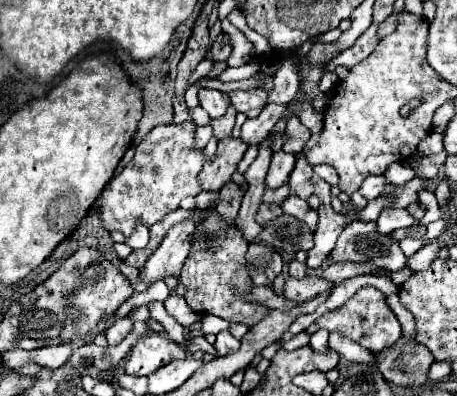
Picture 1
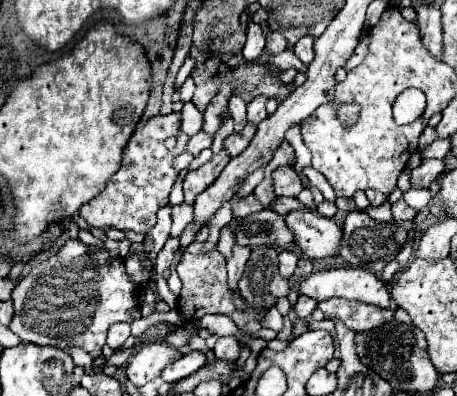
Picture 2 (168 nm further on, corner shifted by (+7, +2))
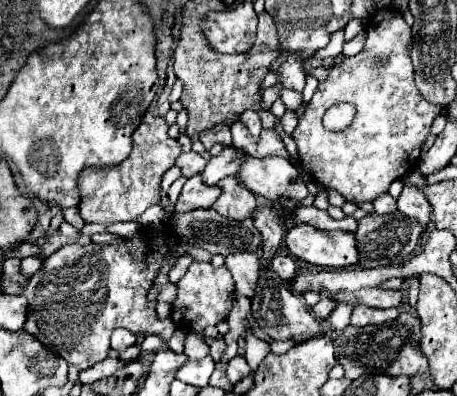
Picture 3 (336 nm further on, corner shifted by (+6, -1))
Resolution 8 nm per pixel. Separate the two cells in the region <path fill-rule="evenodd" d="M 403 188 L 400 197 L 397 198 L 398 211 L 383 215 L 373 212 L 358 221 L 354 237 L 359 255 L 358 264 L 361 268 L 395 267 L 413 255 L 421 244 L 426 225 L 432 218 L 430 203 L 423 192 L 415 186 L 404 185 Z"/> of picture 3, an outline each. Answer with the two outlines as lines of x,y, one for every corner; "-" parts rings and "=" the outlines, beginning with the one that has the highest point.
404,185
404,189
397,198
398,211
418,221
422,225
427,225
432,218
431,207
421,190
415,186
=
399,211
387,214
373,212
366,214
358,221
358,228
354,233
356,247
361,268
372,269
382,266
395,267
403,263
403,260
414,254
421,244
421,238
427,229
418,221
413,221

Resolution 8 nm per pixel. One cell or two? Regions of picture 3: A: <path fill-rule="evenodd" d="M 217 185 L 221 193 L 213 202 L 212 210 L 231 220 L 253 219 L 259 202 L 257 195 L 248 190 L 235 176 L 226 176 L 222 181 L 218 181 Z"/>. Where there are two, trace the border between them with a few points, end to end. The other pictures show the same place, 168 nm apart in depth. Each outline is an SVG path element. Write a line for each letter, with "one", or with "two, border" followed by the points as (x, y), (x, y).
A: one

